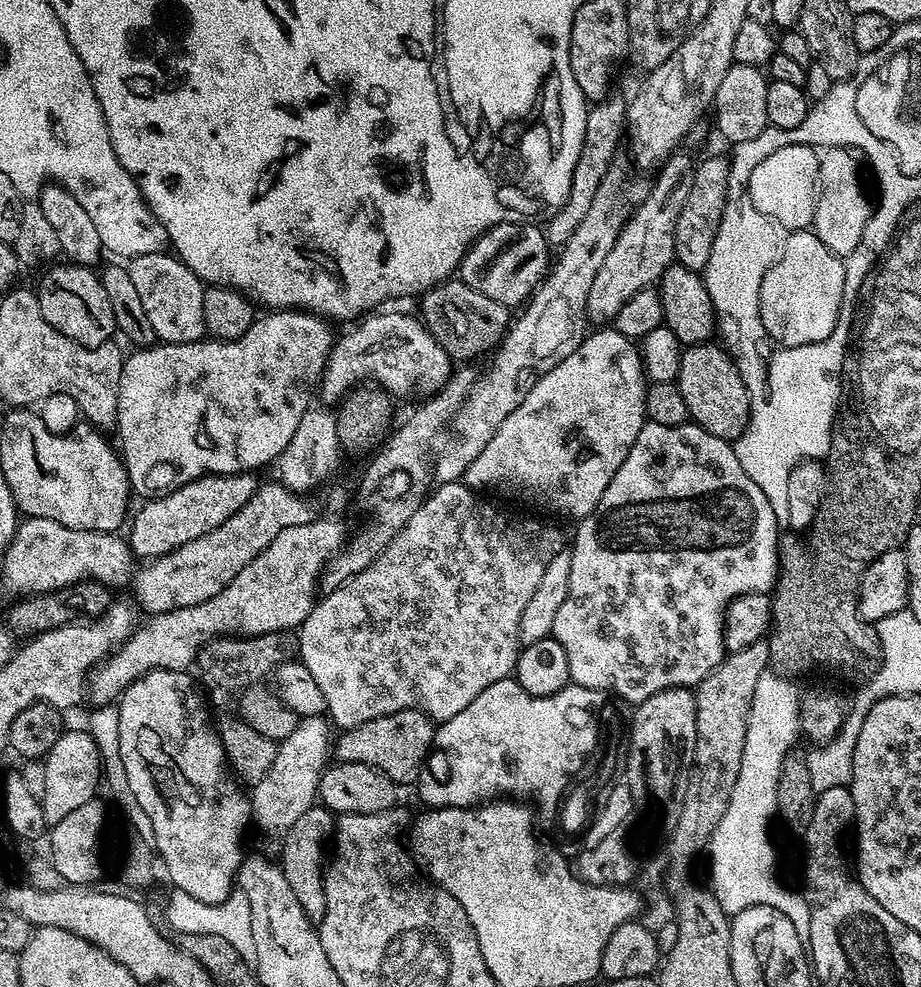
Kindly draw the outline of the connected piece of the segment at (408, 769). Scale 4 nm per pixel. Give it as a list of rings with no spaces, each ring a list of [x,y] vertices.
[[[407,708],[382,718],[374,718],[370,722],[362,722],[362,726],[341,731],[339,735],[334,740],[334,756],[339,763],[365,764],[385,772],[396,785],[404,786],[415,785],[425,771],[424,759],[427,758],[428,751],[433,751],[436,728],[431,716],[417,708]]]

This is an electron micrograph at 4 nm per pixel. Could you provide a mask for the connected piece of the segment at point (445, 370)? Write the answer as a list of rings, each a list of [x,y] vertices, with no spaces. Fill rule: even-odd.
[[[380,310],[377,311],[375,314],[368,314],[363,317],[355,325],[357,326],[356,329],[353,330],[353,332],[348,332],[345,334],[344,337],[337,339],[335,343],[332,345],[332,353],[327,358],[327,361],[324,365],[324,375],[318,385],[318,396],[320,399],[320,396],[325,405],[328,406],[336,406],[341,403],[341,401],[344,399],[348,393],[355,388],[357,385],[363,385],[365,382],[375,382],[377,385],[381,386],[387,393],[391,394],[393,397],[398,398],[398,396],[404,396],[407,394],[407,392],[412,392],[415,390],[416,387],[419,386],[422,391],[428,392],[424,394],[435,394],[440,391],[441,388],[443,388],[444,383],[448,381],[448,377],[452,375],[454,371],[454,361],[451,356],[448,355],[448,351],[444,349],[440,345],[438,341],[436,341],[436,335],[430,331],[430,329],[427,328],[427,326],[424,325],[423,320],[417,318],[415,315],[407,316],[404,312],[384,312],[388,310]]]

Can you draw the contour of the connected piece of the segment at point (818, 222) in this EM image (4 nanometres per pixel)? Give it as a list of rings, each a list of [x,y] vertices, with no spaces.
[[[832,146],[820,157],[820,198],[816,204],[812,231],[824,245],[841,258],[846,258],[858,246],[872,213],[860,184],[855,156],[847,147]]]

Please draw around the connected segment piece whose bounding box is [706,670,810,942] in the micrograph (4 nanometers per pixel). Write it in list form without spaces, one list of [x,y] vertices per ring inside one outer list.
[[[769,670],[758,678],[758,687],[754,690],[754,702],[750,702],[750,714],[746,726],[746,746],[742,750],[742,766],[738,770],[738,778],[734,782],[734,790],[730,794],[730,802],[726,806],[726,814],[722,814],[722,822],[711,834],[706,845],[708,852],[708,880],[712,897],[722,906],[729,917],[737,916],[750,906],[770,906],[790,918],[794,922],[794,930],[798,930],[798,938],[807,941],[810,938],[810,910],[799,891],[791,892],[780,881],[776,873],[776,848],[772,845],[772,836],[768,827],[777,815],[776,795],[778,794],[779,774],[783,760],[792,749],[797,747],[796,739],[801,739],[800,727],[800,697],[801,689],[796,689],[791,679],[780,675],[775,670]]]

